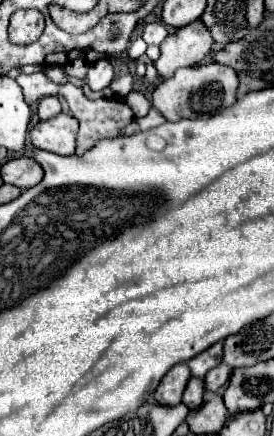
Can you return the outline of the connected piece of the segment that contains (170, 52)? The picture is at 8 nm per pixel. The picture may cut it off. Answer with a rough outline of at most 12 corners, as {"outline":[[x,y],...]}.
{"outline":[[203,21],[167,35],[155,61],[167,79],[211,51]]}

